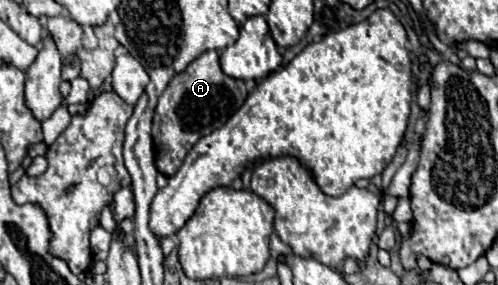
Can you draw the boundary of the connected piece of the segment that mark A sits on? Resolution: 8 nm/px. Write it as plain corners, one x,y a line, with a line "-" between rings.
216,50
204,52
184,72
174,76
166,86
166,94
158,98
154,112
152,138
158,172
162,172
164,176
172,176
180,168
190,148
206,134
224,126
226,120
244,104
246,96
248,90
244,86
244,80
230,78
222,72
220,56

